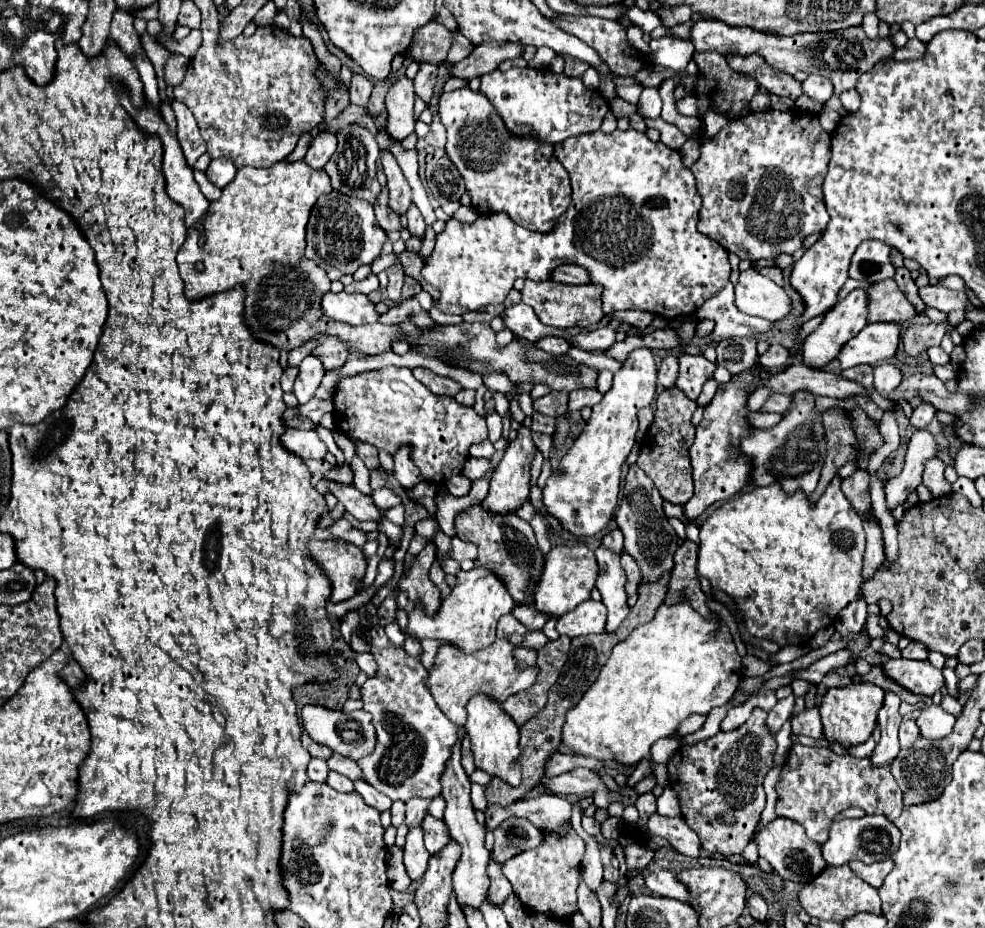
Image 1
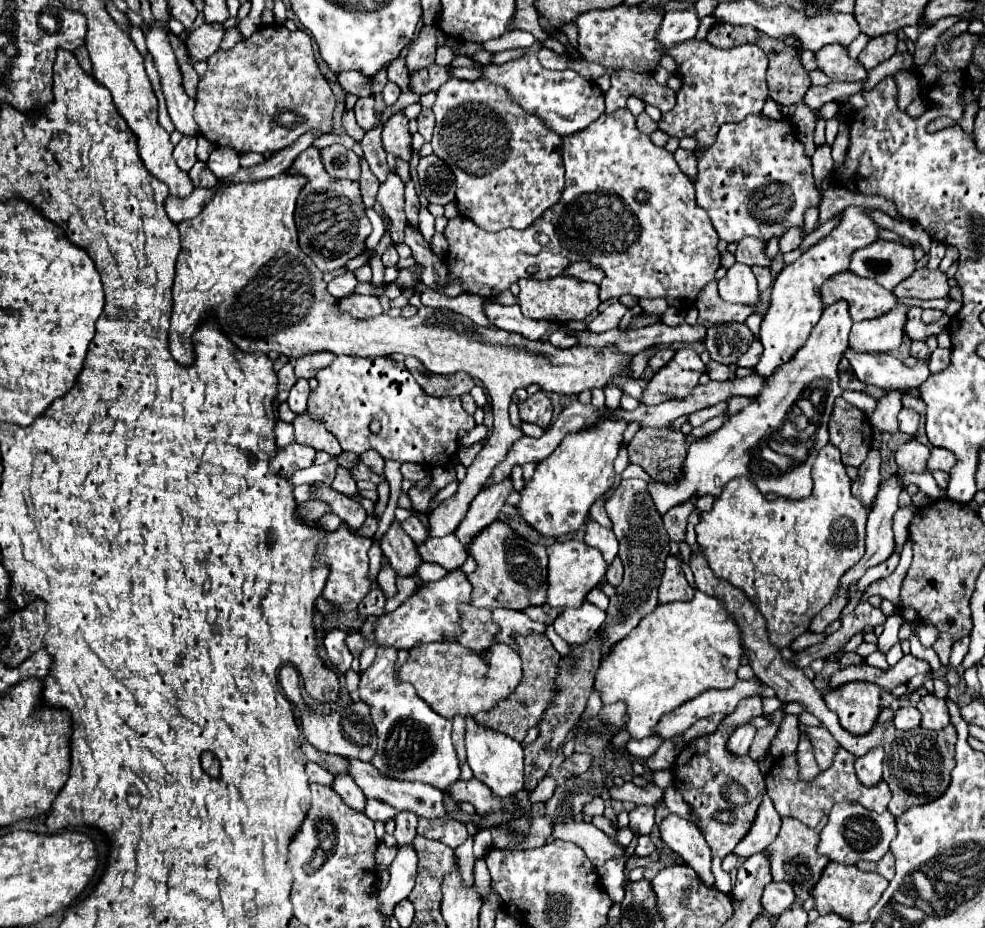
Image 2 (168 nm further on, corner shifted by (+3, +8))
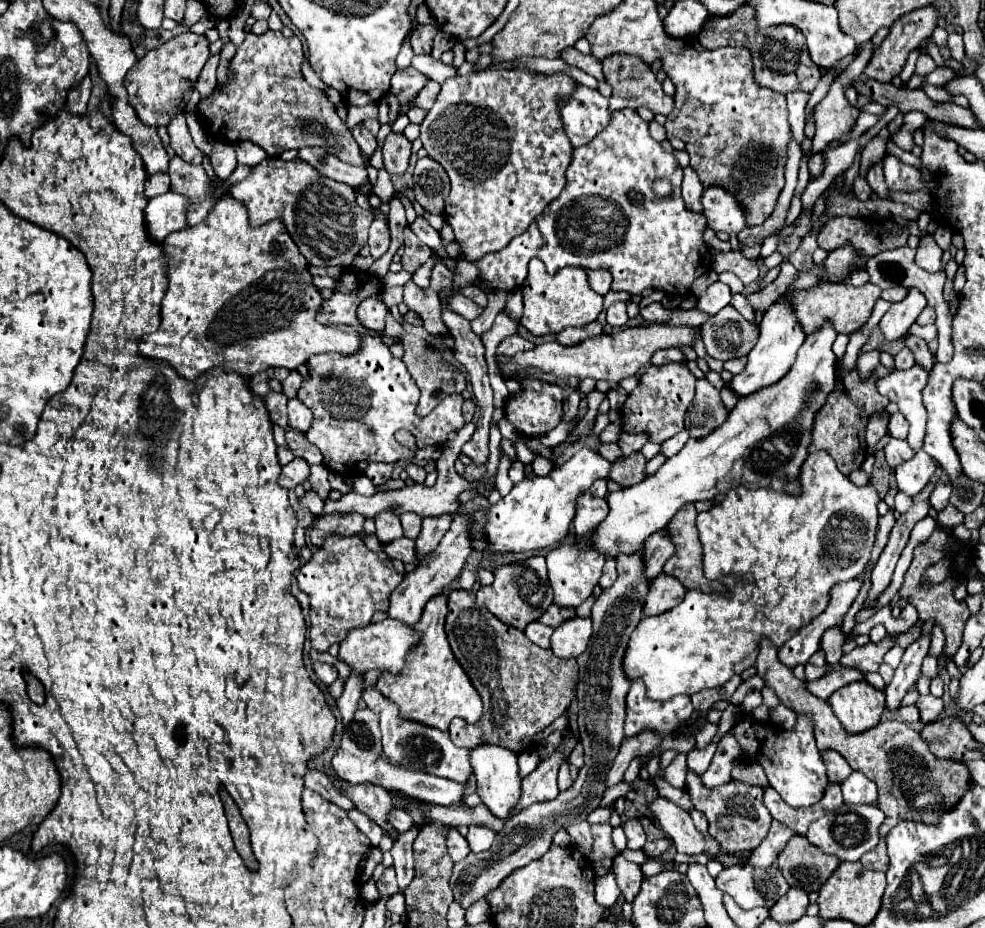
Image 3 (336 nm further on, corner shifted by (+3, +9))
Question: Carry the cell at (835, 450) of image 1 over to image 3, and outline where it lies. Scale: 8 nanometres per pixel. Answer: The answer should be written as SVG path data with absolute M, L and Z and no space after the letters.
M878 366L870 380L862 382L858 380L858 374L844 374L838 372L838 386L836 390L828 396L828 402L822 406L822 410L816 414L816 424L814 424L814 438L812 438L812 446L810 450L826 450L836 466L842 470L842 474L850 474L852 470L858 470L860 464L866 458L866 440L864 440L864 432L866 432L866 424L872 412L876 412L876 406L886 406L888 400L882 398L876 390L876 380L883 378L886 374L890 374L888 368Z

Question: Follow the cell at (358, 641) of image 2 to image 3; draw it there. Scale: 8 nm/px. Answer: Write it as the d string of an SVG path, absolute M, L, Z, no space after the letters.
M384 618L382 622L368 624L364 628L352 628L346 640L340 642L340 658L360 672L380 668L396 674L400 668L404 668L406 654L420 642L420 638L422 638L422 632L418 632L414 626L408 626L406 622L394 620L394 618Z

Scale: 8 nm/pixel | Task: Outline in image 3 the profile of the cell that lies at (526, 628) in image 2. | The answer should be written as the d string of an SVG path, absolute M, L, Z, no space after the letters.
M530 622L526 628L524 628L524 634L534 642L538 644L540 648L550 648L550 636L552 636L552 628L550 626L544 626L540 622Z

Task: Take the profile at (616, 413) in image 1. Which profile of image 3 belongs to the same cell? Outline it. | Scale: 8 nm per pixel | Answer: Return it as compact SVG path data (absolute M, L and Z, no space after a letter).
M588 446L580 448L570 460L554 466L550 474L522 480L510 490L498 504L494 504L486 518L486 536L492 542L494 552L524 552L538 550L558 544L568 532L576 514L576 500L580 494L590 490L592 482L598 478L608 478L612 470L610 460L606 460L598 450Z

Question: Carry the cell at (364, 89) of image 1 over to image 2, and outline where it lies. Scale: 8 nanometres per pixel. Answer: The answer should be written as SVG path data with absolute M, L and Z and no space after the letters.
M360 97L354 105L356 113L356 123L364 129L370 131L376 123L376 111L374 111L374 97Z

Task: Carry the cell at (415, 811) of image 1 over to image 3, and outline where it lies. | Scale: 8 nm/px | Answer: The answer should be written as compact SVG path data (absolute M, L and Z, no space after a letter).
M414 824L412 830L400 832L400 838L396 838L394 846L392 846L392 856L394 856L394 868L396 868L396 876L398 876L398 890L404 892L404 888L412 882L414 878L414 862L412 862L412 842L418 834L418 826Z

